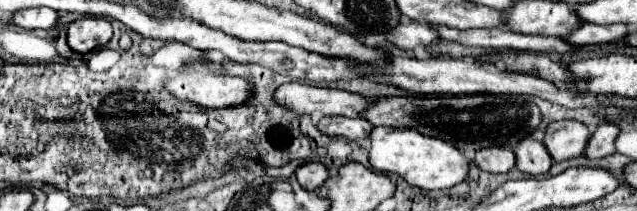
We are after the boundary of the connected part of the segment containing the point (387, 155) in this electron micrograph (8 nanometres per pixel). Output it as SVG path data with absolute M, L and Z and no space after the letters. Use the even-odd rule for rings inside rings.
M373 127L369 141L371 141L371 149L369 149L371 167L379 173L397 173L405 177L405 181L413 187L427 191L451 189L463 183L469 175L471 161L457 147L453 147L443 139L421 135L417 129Z

